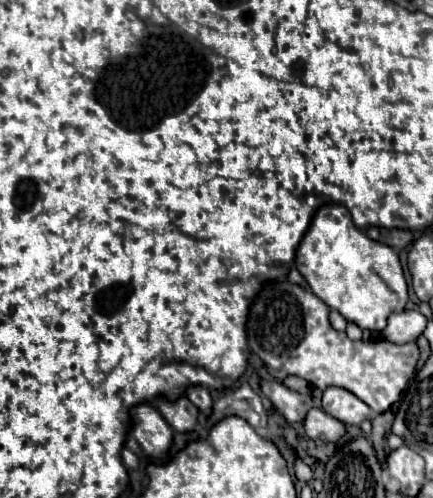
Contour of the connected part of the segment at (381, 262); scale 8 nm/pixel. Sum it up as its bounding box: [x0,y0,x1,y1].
[295,205,409,331]

